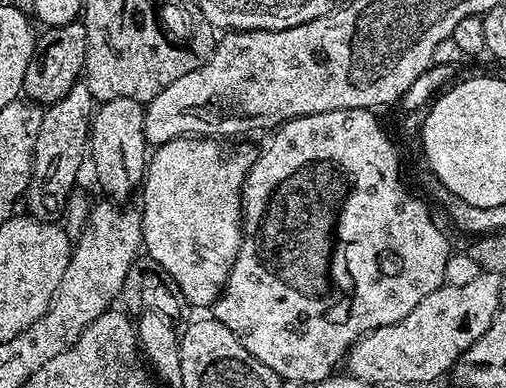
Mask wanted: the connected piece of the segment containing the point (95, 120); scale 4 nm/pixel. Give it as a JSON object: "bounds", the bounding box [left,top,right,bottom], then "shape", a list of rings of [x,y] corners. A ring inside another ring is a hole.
{"bounds":[90,98,150,204],"shape":[[[119,98],[99,103],[92,115],[90,135],[90,166],[96,169],[96,182],[107,197],[117,204],[141,189],[144,171],[148,169],[150,147],[144,131],[145,103],[129,98]]]}

